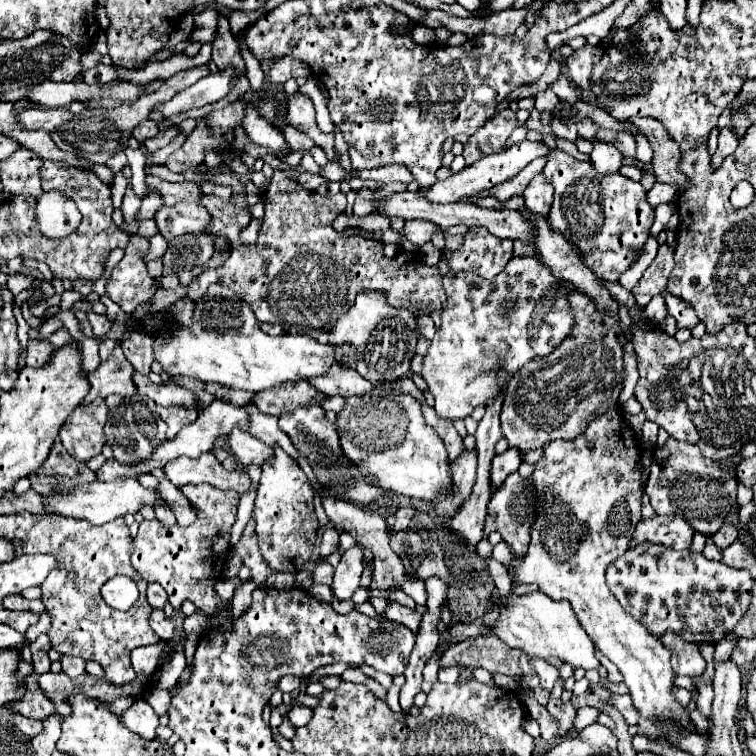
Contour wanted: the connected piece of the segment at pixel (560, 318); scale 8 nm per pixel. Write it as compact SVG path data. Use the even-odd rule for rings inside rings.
M512 258L504 272L492 280L480 278L474 272L450 272L444 276L444 288L448 308L440 314L442 326L430 344L422 366L422 378L436 398L436 416L442 420L454 422L470 416L476 406L486 404L496 396L496 388L506 386L506 380L512 378L516 368L522 368L536 356L548 356L564 336L568 336L568 330L574 324L572 314L568 314L568 292L556 284L556 278L546 266L536 264L532 258ZM500 366L506 372L504 380L498 376Z

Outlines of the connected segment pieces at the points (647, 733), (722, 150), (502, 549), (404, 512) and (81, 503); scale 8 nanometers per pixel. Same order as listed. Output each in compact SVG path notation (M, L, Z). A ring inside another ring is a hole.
M610 408L604 416L600 416L600 420L594 420L588 432L584 432L584 436L578 436L572 442L556 440L552 444L546 444L544 456L542 460L536 462L536 472L532 474L532 482L536 488L536 512L538 512L536 522L532 526L532 542L524 558L516 558L516 556L512 558L510 578L516 580L518 584L534 582L550 598L560 598L570 602L572 610L576 612L582 628L588 632L592 642L622 672L634 708L640 712L638 734L648 738L648 742L660 742L666 738L666 734L660 730L660 722L672 720L684 732L698 732L698 730L690 722L690 712L674 698L672 690L676 688L674 684L676 674L670 666L670 650L658 638L654 638L644 624L640 624L628 612L624 612L624 608L620 606L620 602L614 600L604 580L606 568L628 550L628 540L632 538L636 522L640 522L640 506L642 506L640 474L642 474L640 446L636 442L634 432L622 420L620 410L616 408Z
M724 128L722 132L720 132L720 138L718 138L718 150L716 150L716 154L712 156L712 166L720 166L722 164L722 160L726 158L726 156L730 156L734 152L734 136L732 136L732 128Z
M502 541L494 546L492 557L508 568L511 563L512 554L508 548L508 545Z
M406 506L406 508L400 508L398 514L396 514L396 526L394 526L394 532L398 530L406 530L410 526L410 520L414 518L416 514L416 508L414 506Z
M118 478L118 480L108 480L108 482L94 480L92 484L80 484L72 490L68 490L66 494L44 496L42 502L44 502L46 512L60 514L60 516L66 516L66 518L76 518L76 520L86 520L94 526L102 526L102 524L106 524L106 522L110 522L118 516L136 514L136 512L140 512L142 504L148 504L148 506L164 504L164 506L168 506L156 490L142 488L136 478Z

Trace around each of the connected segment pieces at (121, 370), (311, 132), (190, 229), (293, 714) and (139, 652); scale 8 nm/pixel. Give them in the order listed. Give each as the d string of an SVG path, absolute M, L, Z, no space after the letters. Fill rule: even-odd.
M120 344L114 348L112 356L98 366L98 370L88 372L90 392L82 400L82 404L90 404L96 398L106 398L110 394L132 396L136 388L132 384L132 364L128 364Z
M300 92L294 96L288 96L288 112L286 112L286 122L294 128L298 128L300 132L304 132L306 136L310 136L316 144L320 144L328 158L332 162L340 162L340 156L334 148L334 134L322 134L318 130L316 124L316 114L314 114L314 106L310 102L310 98L302 96Z
M178 202L174 206L162 206L156 212L154 220L160 234L170 242L184 234L196 234L196 232L204 234L210 214L198 202Z
M296 706L294 710L290 710L288 712L288 720L290 720L290 724L292 726L296 726L296 728L300 728L300 726L304 726L304 724L308 724L308 720L312 718L312 710L310 708L306 708L306 706Z
M158 642L154 646L142 646L132 652L132 666L140 682L148 682L152 678L152 674L158 668L158 658L162 650L164 650L164 642Z

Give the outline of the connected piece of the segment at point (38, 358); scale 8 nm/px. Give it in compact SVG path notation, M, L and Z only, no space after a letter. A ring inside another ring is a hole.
M30 340L28 342L28 358L26 364L40 368L44 362L48 362L48 358L57 349L56 346L51 344L48 340Z

